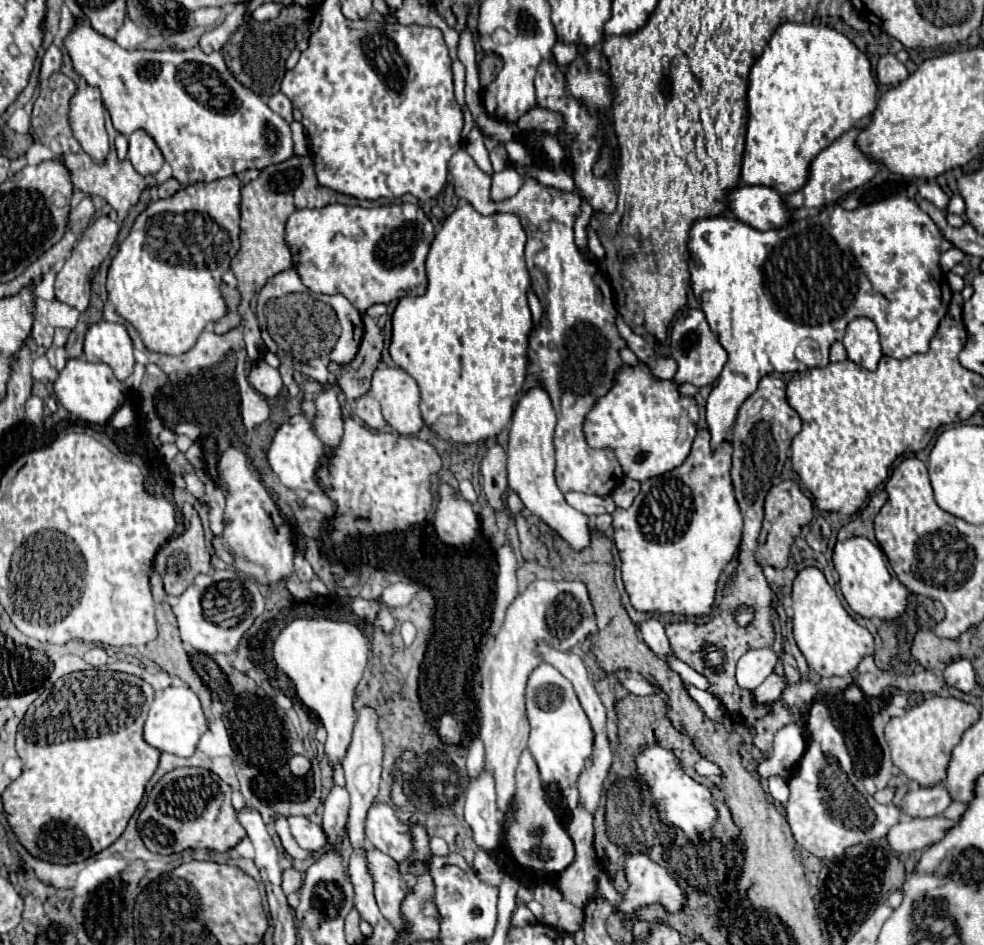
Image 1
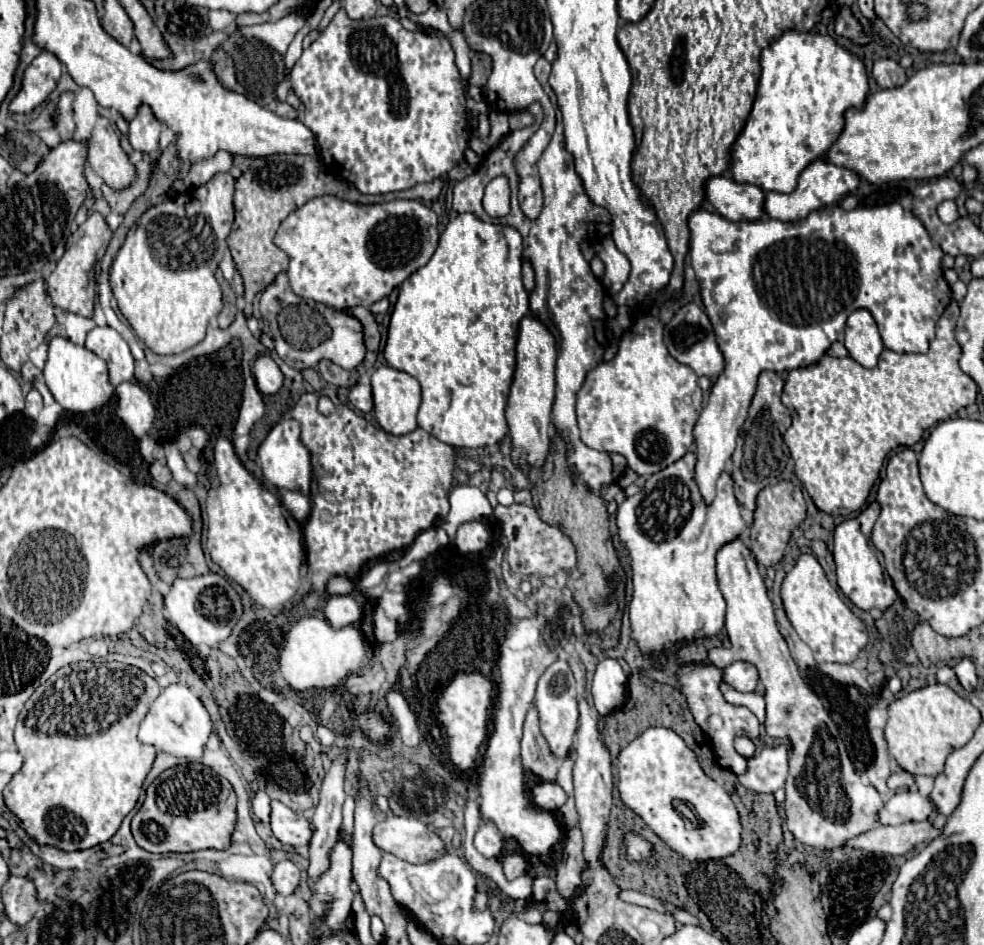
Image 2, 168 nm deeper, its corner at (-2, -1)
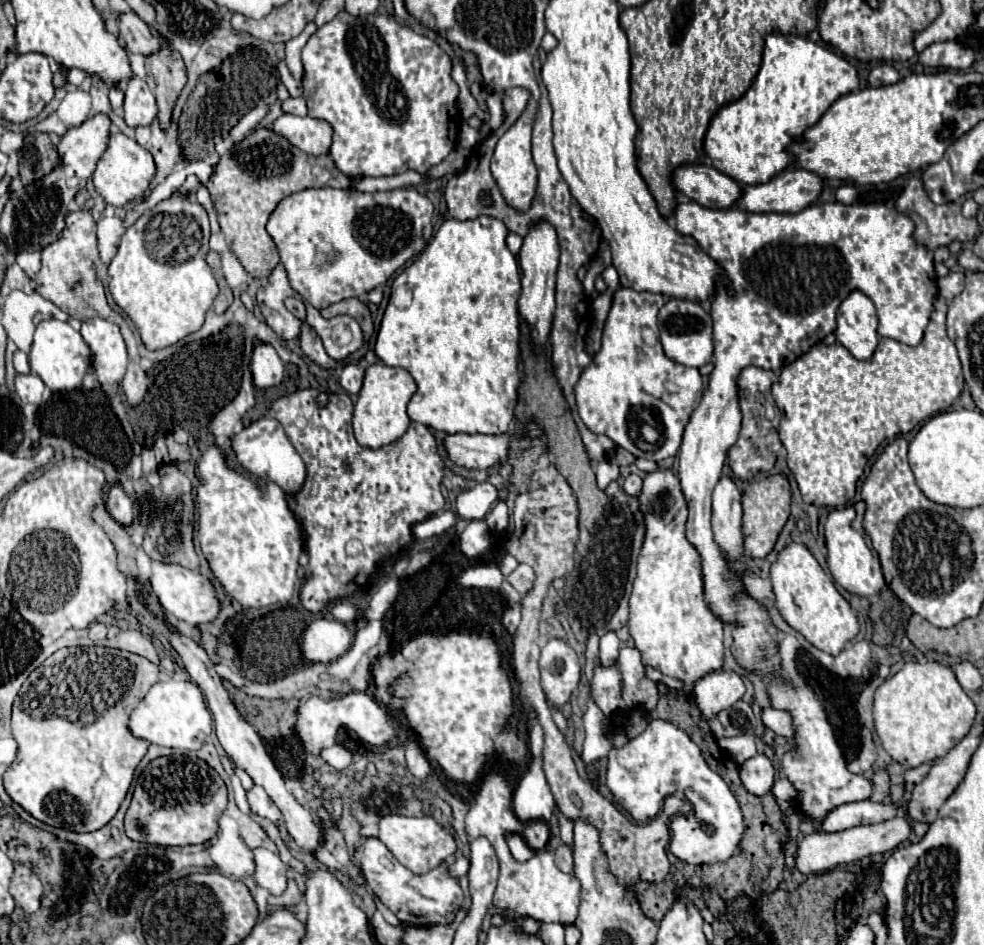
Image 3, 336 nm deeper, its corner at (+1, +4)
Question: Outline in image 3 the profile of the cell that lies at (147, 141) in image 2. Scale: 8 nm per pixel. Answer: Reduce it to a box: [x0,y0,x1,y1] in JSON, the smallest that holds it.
[124,76,156,126]

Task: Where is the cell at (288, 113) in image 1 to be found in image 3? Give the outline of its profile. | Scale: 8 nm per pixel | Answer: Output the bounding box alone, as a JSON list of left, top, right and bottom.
[282,98,308,116]

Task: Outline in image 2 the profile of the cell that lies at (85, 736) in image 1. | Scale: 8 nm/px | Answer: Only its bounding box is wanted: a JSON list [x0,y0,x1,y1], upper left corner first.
[3,661,161,851]

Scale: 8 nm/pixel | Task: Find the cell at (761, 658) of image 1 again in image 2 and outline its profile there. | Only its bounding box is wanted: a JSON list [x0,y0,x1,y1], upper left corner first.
[723,661,759,693]

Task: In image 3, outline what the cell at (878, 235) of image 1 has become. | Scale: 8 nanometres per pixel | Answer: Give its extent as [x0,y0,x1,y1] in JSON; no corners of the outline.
[674,202,938,682]

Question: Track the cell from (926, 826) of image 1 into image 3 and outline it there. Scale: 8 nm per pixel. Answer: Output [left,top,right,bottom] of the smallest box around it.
[796,818,910,874]

